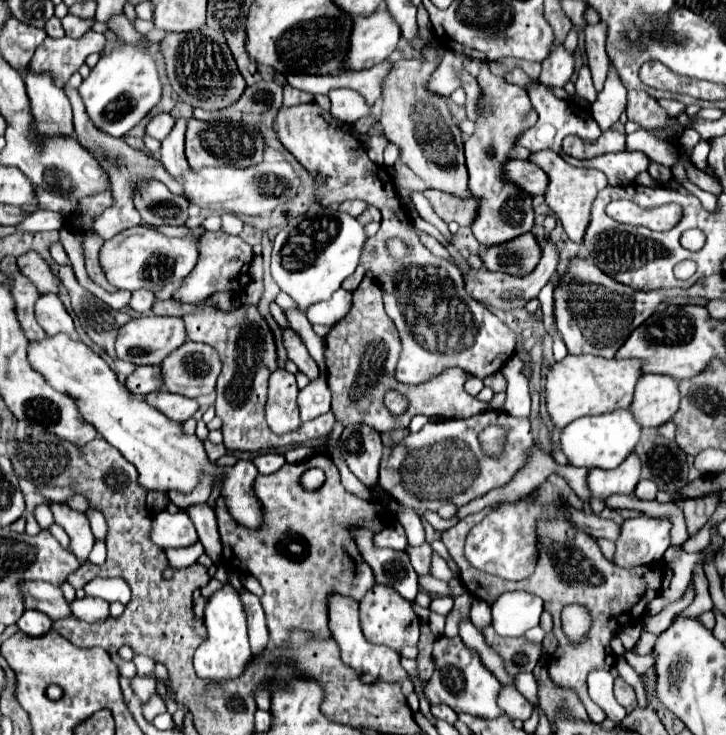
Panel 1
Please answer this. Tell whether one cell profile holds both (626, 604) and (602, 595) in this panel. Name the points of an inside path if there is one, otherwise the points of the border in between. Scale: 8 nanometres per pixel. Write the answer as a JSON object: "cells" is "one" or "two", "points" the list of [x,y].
{"cells":"one","points":[[616,592]]}

